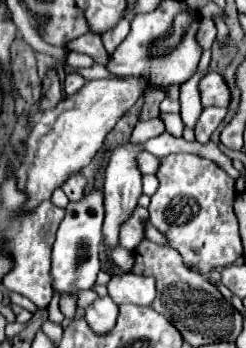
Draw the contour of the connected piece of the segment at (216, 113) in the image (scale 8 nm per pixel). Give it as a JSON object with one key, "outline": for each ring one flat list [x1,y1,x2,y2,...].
{"outline":[[210,106,210,108,204,108,202,110,202,116,196,124,196,140,202,144,206,144,210,141,210,134,222,124,222,120,226,118,226,108,216,108,216,106]]}

